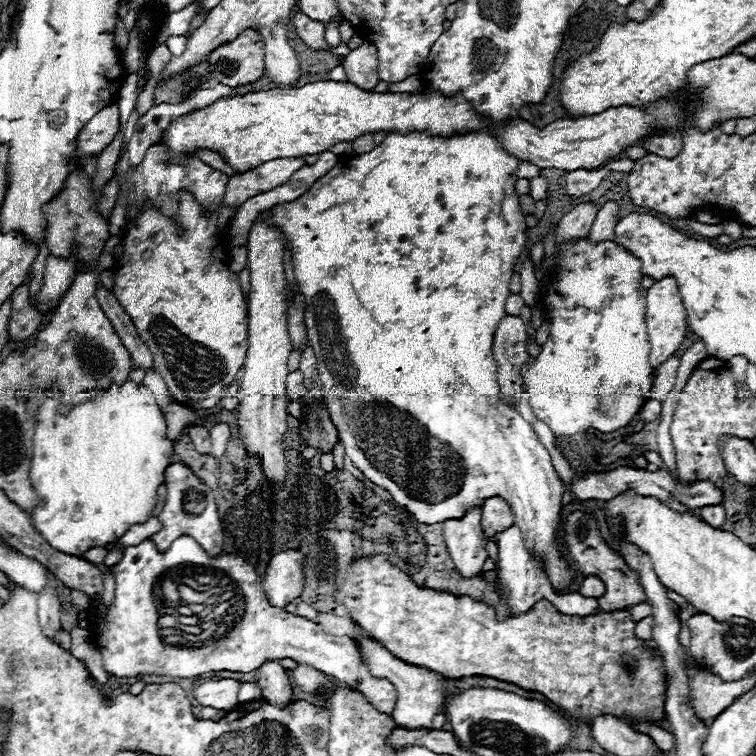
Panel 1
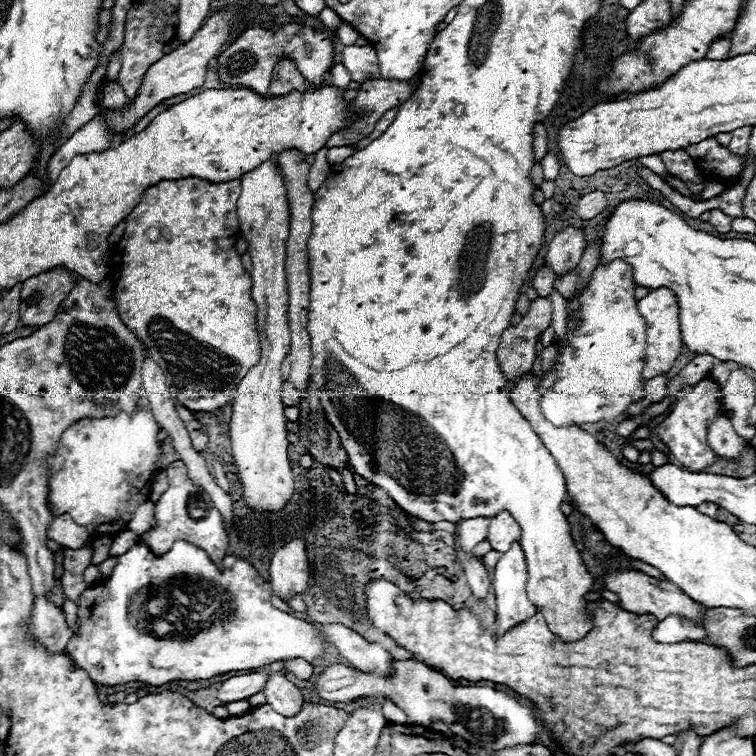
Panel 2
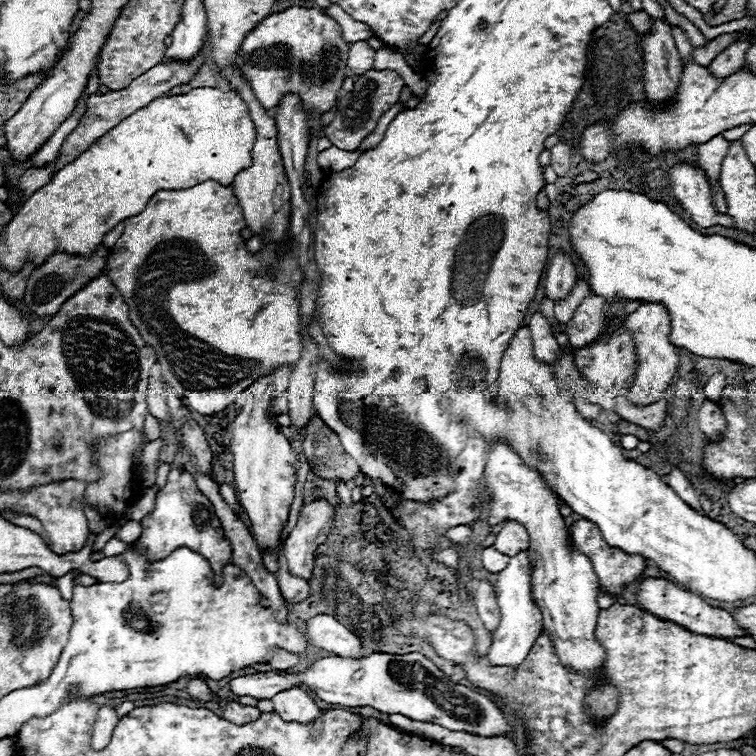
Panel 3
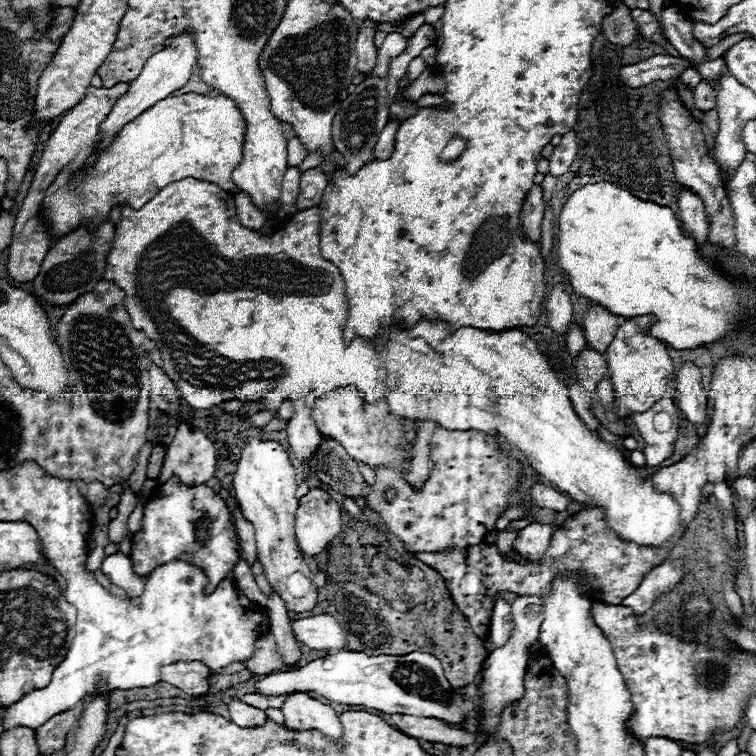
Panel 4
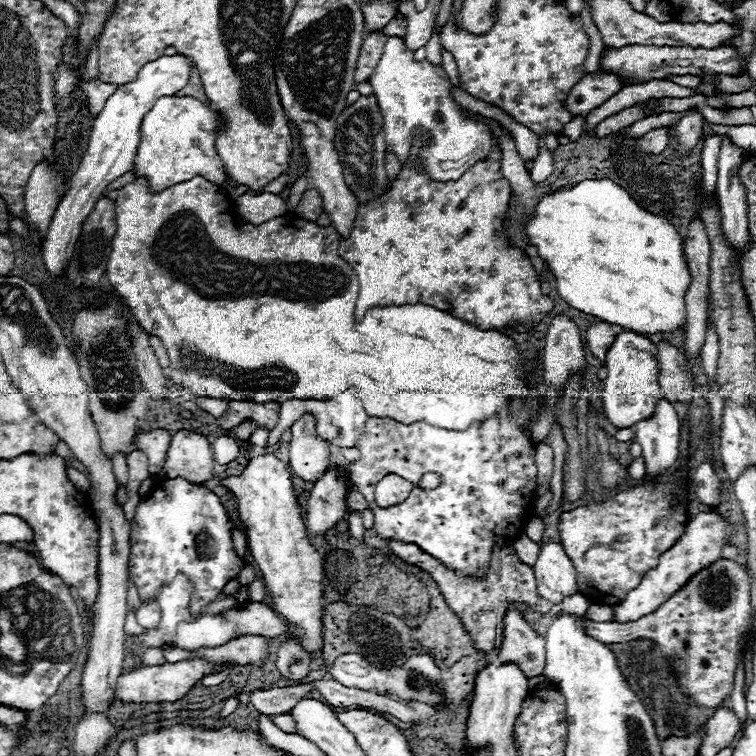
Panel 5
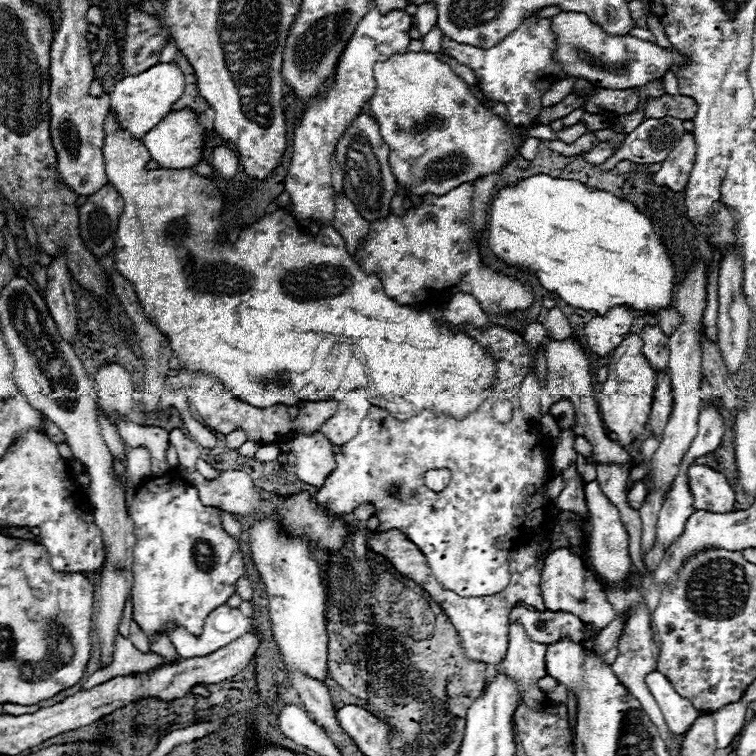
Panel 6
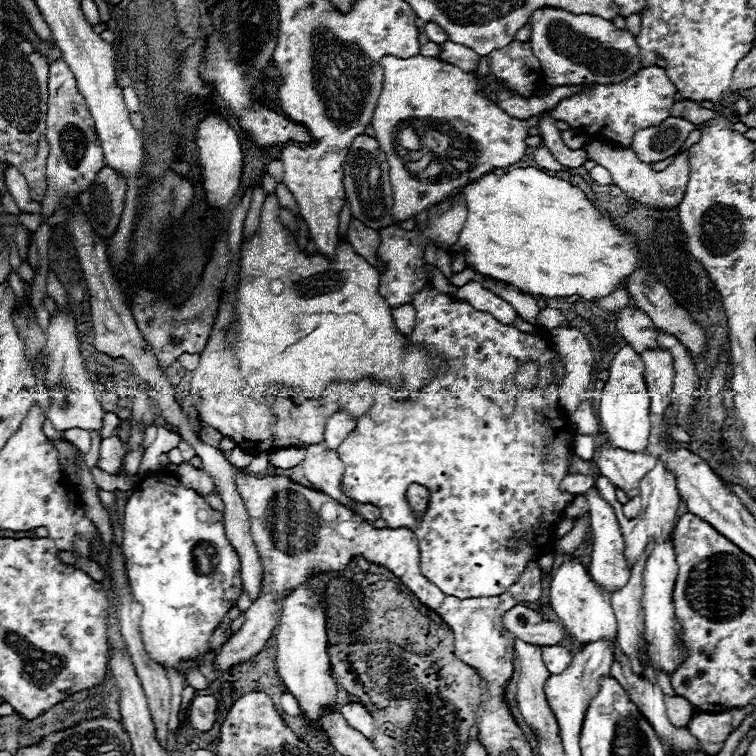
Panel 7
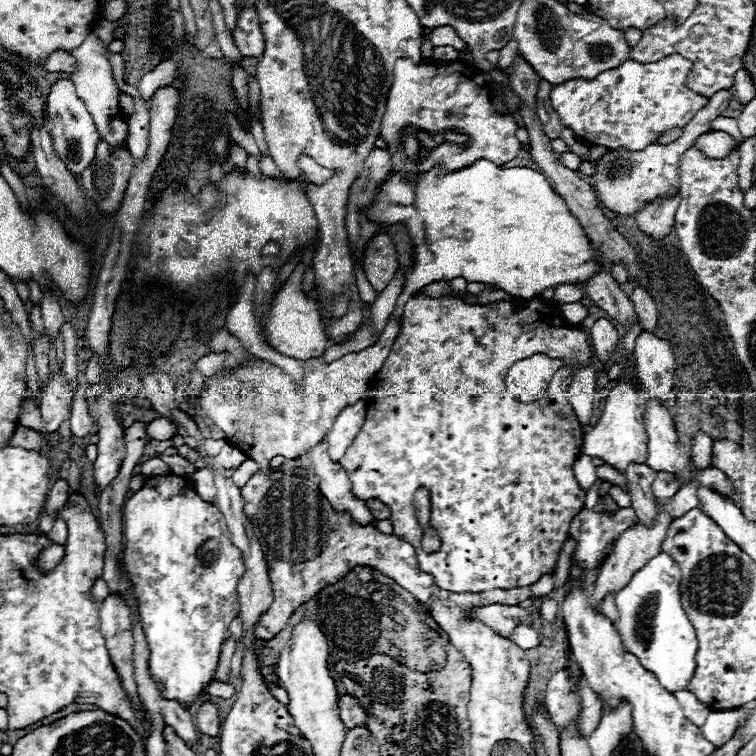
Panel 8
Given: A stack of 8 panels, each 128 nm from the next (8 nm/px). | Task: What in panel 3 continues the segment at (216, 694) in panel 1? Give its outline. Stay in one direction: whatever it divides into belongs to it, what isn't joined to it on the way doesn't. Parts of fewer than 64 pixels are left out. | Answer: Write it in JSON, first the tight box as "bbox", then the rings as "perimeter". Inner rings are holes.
{"bbox":[230,652,512,738],"perimeter":[[[412,652],[412,654],[370,654],[364,656],[360,660],[354,658],[344,658],[344,656],[328,656],[328,658],[320,658],[318,662],[314,662],[306,672],[294,676],[294,674],[286,674],[284,670],[272,670],[272,672],[258,672],[258,674],[250,674],[250,676],[240,676],[230,680],[230,690],[236,696],[252,696],[252,698],[272,698],[274,694],[278,694],[280,690],[292,688],[292,686],[300,686],[300,682],[308,684],[310,690],[324,702],[328,704],[342,704],[342,706],[372,706],[380,712],[386,714],[402,714],[408,716],[410,720],[418,720],[418,722],[430,722],[430,724],[440,724],[448,730],[460,730],[460,732],[468,732],[468,734],[476,734],[476,736],[484,736],[484,738],[494,738],[494,736],[502,736],[506,732],[512,730],[512,720],[496,706],[496,702],[492,702],[488,696],[482,696],[462,684],[454,684],[432,660],[428,660],[426,656]]]}

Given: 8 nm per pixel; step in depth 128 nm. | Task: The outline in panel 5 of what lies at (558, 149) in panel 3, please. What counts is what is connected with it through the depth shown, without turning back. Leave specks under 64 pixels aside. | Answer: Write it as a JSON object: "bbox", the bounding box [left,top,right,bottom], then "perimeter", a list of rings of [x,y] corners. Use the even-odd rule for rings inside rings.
{"bbox":[562,116,582,142],"perimeter":[[[576,116],[572,122],[568,122],[568,126],[564,126],[562,134],[570,140],[570,142],[576,142],[582,134],[582,116]]]}

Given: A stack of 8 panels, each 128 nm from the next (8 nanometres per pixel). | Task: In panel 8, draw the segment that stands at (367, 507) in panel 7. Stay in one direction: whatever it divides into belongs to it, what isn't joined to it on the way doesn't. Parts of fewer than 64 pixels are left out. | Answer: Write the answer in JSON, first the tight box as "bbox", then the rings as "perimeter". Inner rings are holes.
{"bbox":[366,500,390,520],"perimeter":[[[368,500],[366,506],[370,508],[374,520],[386,520],[386,518],[390,518],[390,510],[380,500]]]}

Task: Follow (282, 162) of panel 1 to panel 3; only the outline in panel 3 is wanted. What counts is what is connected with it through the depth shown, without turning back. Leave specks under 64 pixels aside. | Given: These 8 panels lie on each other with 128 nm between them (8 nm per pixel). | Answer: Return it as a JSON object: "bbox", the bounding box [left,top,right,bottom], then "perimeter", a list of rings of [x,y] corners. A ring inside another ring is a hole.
{"bbox":[104,180,302,414],"perimeter":[[[206,180],[200,182],[196,186],[190,188],[180,188],[180,190],[158,190],[146,204],[146,208],[124,220],[124,232],[120,236],[120,240],[108,250],[108,258],[106,258],[106,268],[104,274],[110,276],[110,280],[114,282],[114,286],[118,288],[118,292],[122,294],[126,306],[128,306],[128,318],[130,322],[140,330],[144,342],[148,346],[154,348],[156,352],[156,360],[158,360],[158,372],[164,380],[164,384],[168,384],[172,388],[174,394],[178,394],[184,404],[188,408],[192,408],[194,412],[200,414],[216,414],[220,410],[224,410],[226,406],[230,406],[238,394],[242,394],[252,382],[256,382],[256,378],[264,376],[268,370],[278,368],[280,364],[290,364],[294,366],[302,354],[302,338],[300,338],[300,314],[298,314],[298,284],[300,284],[300,276],[302,272],[298,270],[294,252],[290,250],[290,240],[286,242],[288,250],[284,254],[284,260],[278,262],[274,256],[274,248],[266,248],[264,252],[258,254],[250,254],[246,250],[244,238],[242,238],[242,228],[244,228],[244,216],[238,204],[238,198],[234,196],[234,188],[232,186],[220,186],[214,180]]]}

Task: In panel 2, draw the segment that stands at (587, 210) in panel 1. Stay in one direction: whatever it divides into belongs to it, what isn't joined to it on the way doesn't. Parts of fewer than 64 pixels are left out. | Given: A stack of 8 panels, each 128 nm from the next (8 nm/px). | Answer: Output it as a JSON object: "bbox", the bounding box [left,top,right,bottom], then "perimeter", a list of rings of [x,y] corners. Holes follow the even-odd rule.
{"bbox":[546,226,586,274],"perimeter":[[[566,226],[550,242],[546,262],[554,270],[554,274],[566,274],[568,270],[578,266],[584,248],[586,248],[584,232],[580,228]]]}

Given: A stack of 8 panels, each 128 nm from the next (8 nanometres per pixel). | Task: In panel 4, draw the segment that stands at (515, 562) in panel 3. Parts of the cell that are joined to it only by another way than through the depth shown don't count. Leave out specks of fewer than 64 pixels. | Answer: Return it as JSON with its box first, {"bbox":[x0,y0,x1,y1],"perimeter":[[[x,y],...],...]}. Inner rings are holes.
{"bbox":[480,596,544,728],"perimeter":[[[516,596],[516,600],[510,604],[512,610],[512,632],[504,646],[492,650],[492,654],[482,664],[482,676],[486,682],[480,684],[480,696],[484,700],[486,712],[482,712],[480,728],[494,728],[500,722],[500,712],[506,704],[514,702],[516,698],[524,696],[524,674],[528,664],[528,652],[530,646],[538,640],[540,624],[544,620],[544,602],[540,596]]]}

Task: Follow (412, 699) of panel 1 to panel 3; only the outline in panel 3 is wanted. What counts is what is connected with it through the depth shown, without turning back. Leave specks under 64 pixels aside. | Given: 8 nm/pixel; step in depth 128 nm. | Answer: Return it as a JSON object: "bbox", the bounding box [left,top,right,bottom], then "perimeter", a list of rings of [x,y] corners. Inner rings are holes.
{"bbox":[306,614,364,658],"perimeter":[[[320,614],[320,616],[310,618],[306,622],[306,634],[314,646],[334,652],[338,656],[358,658],[364,654],[360,638],[356,634],[352,634],[346,626],[342,626],[332,616]]]}

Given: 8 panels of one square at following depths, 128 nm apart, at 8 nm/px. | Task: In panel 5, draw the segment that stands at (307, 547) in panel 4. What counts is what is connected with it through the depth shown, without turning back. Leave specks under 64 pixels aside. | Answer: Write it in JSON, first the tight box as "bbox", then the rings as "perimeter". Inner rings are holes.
{"bbox":[304,470,346,536],"perimeter":[[[330,470],[316,480],[314,488],[308,492],[304,524],[312,536],[324,536],[344,520],[346,514],[346,482],[336,478],[336,472]]]}

